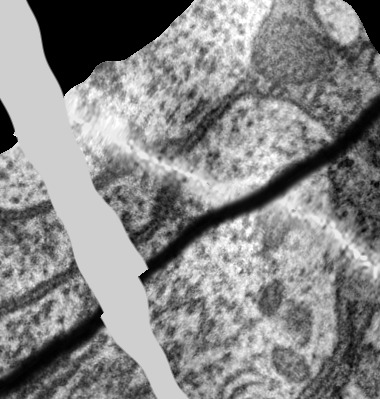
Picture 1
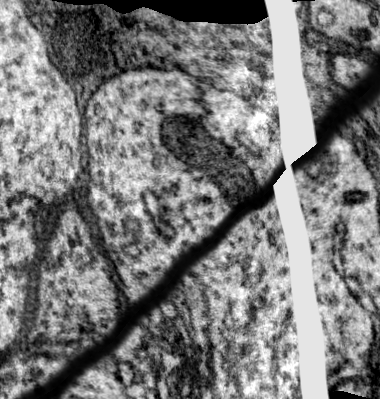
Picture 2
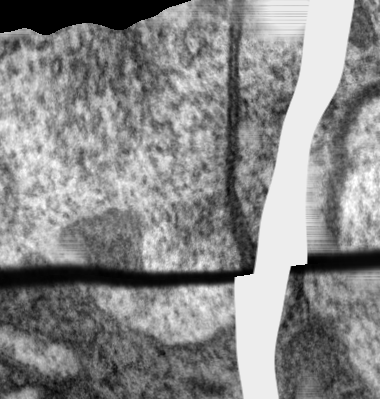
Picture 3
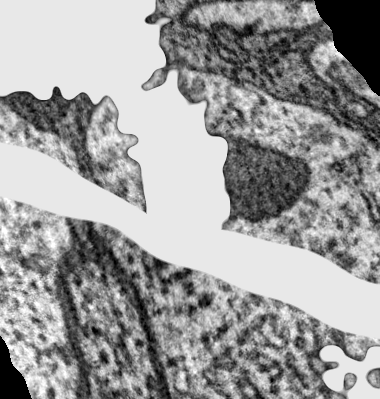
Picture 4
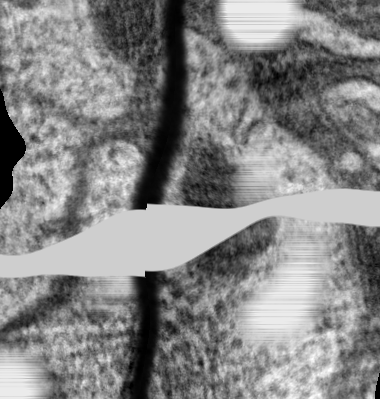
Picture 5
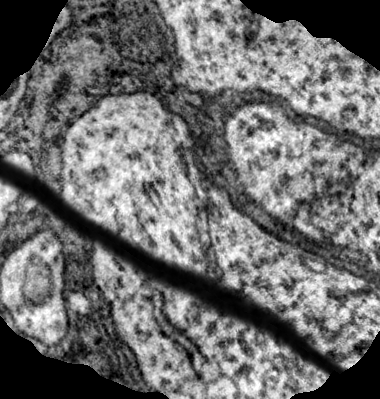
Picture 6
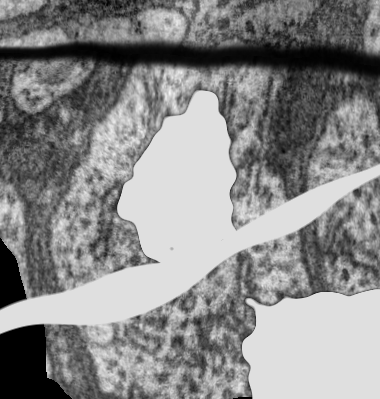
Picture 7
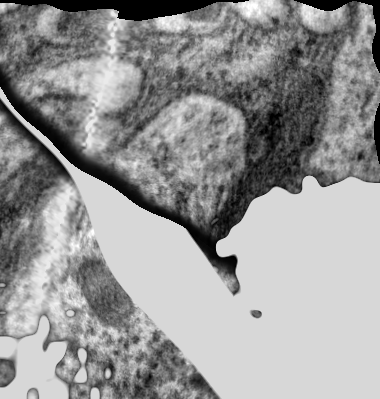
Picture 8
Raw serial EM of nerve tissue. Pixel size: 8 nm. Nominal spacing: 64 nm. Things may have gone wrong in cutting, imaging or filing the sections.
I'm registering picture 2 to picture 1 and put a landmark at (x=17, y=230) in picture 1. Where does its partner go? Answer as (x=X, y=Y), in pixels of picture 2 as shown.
(x=42, y=346)

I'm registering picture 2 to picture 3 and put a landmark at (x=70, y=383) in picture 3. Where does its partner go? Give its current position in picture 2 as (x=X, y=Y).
(x=330, y=53)

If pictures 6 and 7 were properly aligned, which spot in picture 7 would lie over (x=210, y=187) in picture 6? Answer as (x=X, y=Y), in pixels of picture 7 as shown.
(x=280, y=134)

